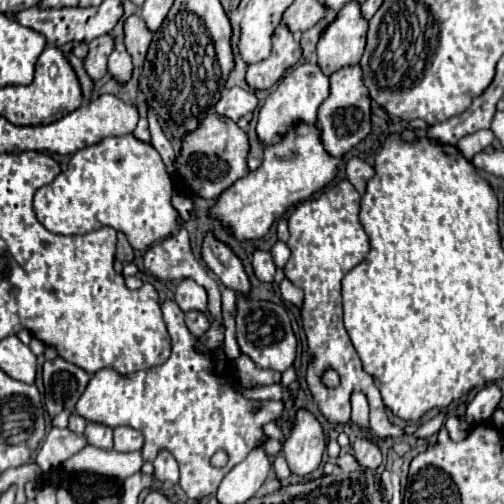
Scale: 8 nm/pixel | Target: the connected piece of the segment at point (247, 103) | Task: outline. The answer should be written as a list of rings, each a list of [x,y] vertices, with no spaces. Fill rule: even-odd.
[[[232,87],[222,93],[220,101],[216,103],[216,113],[224,115],[232,121],[238,121],[246,113],[252,113],[256,107],[258,107],[258,99],[256,99],[254,91],[246,91],[242,87]]]

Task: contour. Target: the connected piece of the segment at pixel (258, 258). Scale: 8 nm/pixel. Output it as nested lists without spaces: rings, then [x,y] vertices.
[[[256,249],[256,251],[254,251],[254,261],[252,261],[252,265],[254,265],[254,273],[258,275],[260,281],[268,281],[268,283],[272,283],[276,265],[274,265],[274,261],[272,261],[270,251]]]

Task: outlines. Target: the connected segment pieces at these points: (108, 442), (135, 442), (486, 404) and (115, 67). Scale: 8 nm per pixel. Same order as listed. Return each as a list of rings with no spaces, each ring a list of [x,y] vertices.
[[[88,423],[84,437],[88,439],[90,445],[104,449],[104,451],[112,451],[112,429],[106,425],[98,425],[98,423]]]
[[[132,427],[114,429],[114,451],[140,451],[144,445],[144,435]]]
[[[486,385],[482,391],[476,393],[476,397],[470,401],[468,409],[466,409],[466,421],[470,425],[480,425],[484,423],[494,409],[498,407],[498,401],[502,397],[502,391],[496,385]]]
[[[118,41],[114,53],[112,53],[110,59],[108,59],[108,73],[110,73],[110,77],[112,77],[118,85],[126,85],[126,83],[130,81],[130,77],[132,77],[132,69],[134,69],[132,57],[128,55],[124,43]]]

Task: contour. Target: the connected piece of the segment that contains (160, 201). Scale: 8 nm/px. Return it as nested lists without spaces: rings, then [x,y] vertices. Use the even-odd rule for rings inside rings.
[[[134,135],[108,137],[98,145],[72,155],[68,169],[34,195],[38,221],[52,233],[76,235],[100,227],[112,227],[126,235],[136,251],[146,251],[180,227],[180,215],[170,203],[172,179],[168,177],[158,151]]]

